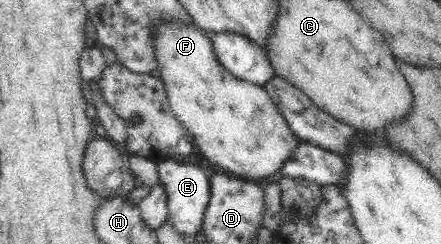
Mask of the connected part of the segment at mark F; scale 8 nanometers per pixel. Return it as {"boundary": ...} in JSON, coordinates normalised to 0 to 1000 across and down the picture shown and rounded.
{"boundary":[[[365,82],[351,107],[342,152],[356,242],[354,283],[365,303],[381,434],[408,512],[435,549],[444,615],[476,668],[542,730],[605,746],[628,721],[646,656],[671,615],[676,561],[653,525],[644,475],[594,352],[535,320],[497,254],[478,148],[481,135],[467,135],[444,98],[417,98],[408,82]]]}

